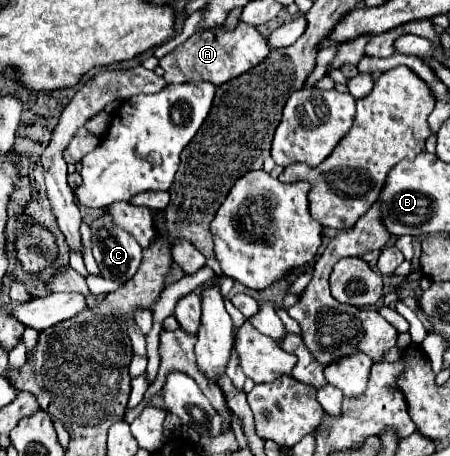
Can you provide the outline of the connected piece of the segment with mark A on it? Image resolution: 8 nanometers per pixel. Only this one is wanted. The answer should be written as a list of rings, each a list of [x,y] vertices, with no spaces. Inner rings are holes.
[[[239,22],[239,26],[231,32],[227,32],[223,26],[217,26],[217,28],[191,36],[185,44],[177,46],[173,52],[163,56],[159,66],[165,70],[167,84],[205,80],[205,82],[213,82],[215,86],[221,86],[227,80],[233,80],[249,72],[259,62],[263,62],[267,56],[269,56],[269,46],[267,46],[265,36],[261,36],[255,26]]]

